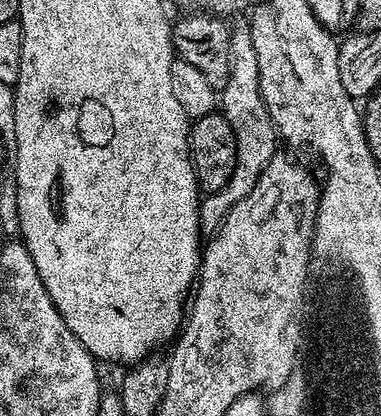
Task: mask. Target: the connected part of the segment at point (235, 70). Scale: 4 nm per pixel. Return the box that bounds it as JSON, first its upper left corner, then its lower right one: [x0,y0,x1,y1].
[200,23,278,233]

